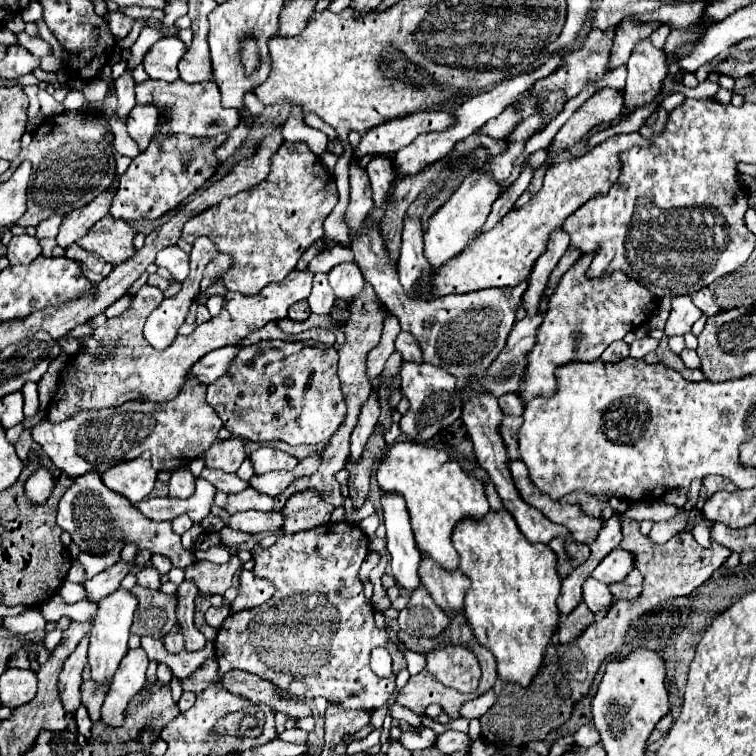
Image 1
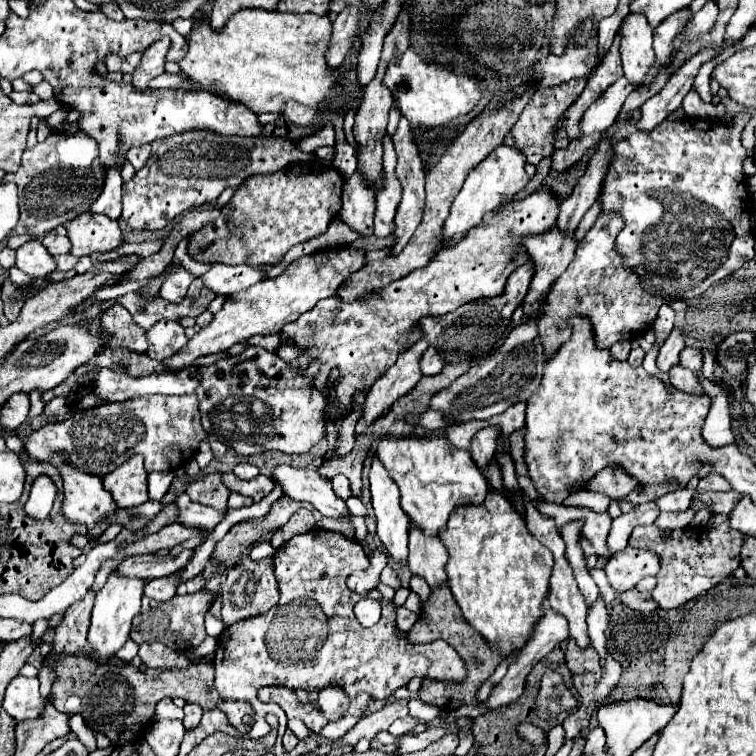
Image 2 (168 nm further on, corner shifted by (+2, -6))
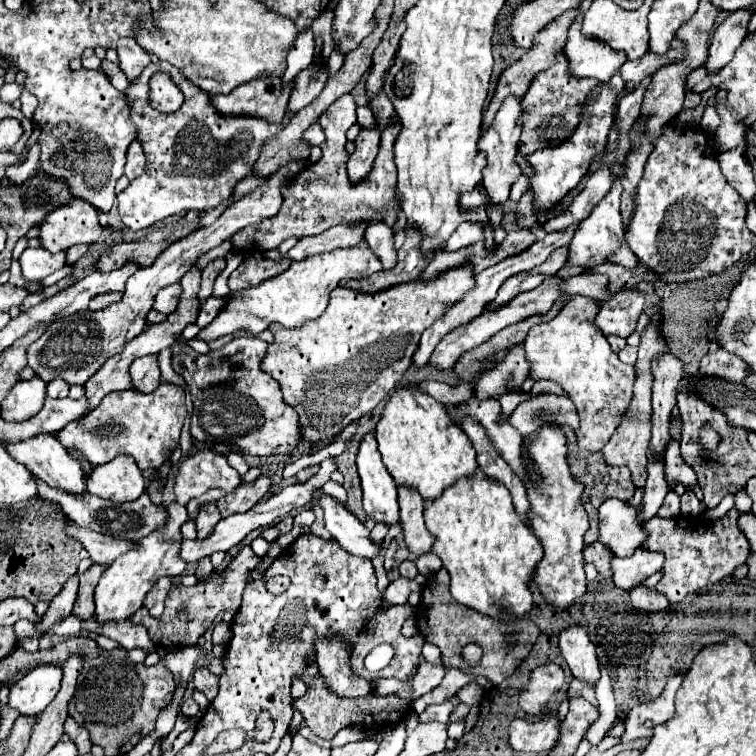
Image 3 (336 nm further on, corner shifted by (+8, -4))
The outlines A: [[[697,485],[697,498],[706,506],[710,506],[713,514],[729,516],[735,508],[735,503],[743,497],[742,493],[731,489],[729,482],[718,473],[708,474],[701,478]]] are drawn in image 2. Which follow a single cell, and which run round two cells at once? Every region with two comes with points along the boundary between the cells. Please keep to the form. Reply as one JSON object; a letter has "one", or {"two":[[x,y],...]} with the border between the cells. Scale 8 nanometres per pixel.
{"A":{"two":[[730,489],[722,492],[706,490],[698,493]]}}

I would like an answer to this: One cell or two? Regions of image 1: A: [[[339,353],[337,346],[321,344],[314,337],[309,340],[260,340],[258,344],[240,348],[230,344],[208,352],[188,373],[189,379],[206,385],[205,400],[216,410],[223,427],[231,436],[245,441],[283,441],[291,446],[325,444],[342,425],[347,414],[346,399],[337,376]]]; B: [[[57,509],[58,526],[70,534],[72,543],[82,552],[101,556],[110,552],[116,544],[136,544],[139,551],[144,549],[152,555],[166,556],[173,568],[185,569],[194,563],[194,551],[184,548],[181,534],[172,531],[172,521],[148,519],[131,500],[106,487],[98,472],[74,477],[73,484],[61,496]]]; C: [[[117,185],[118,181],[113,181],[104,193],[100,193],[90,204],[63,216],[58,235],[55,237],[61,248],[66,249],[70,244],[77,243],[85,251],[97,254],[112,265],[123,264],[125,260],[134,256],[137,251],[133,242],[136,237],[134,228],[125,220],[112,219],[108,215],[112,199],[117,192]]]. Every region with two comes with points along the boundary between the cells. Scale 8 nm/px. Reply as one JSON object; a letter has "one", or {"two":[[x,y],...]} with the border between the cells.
{"A":{"two":[[241,348],[228,366],[228,369],[206,386]]},"B":"one","C":{"two":[[107,215],[102,216],[77,243]]}}

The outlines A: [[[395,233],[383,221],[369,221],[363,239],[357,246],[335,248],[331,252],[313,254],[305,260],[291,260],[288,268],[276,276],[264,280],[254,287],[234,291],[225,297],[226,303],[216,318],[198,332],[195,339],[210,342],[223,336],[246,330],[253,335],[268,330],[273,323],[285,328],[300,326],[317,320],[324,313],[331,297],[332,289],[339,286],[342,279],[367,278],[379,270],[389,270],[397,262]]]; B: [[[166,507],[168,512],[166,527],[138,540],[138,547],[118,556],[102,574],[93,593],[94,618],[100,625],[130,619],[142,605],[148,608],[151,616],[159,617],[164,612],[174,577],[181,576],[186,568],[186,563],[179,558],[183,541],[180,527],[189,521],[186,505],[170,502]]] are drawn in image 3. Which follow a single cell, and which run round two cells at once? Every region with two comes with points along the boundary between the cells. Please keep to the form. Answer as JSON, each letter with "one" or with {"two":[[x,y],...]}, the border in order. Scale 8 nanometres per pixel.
{"A":{"two":[[363,239],[379,259],[383,268]]},"B":{"two":[[173,577],[171,575],[161,576],[146,592],[143,604]]}}

